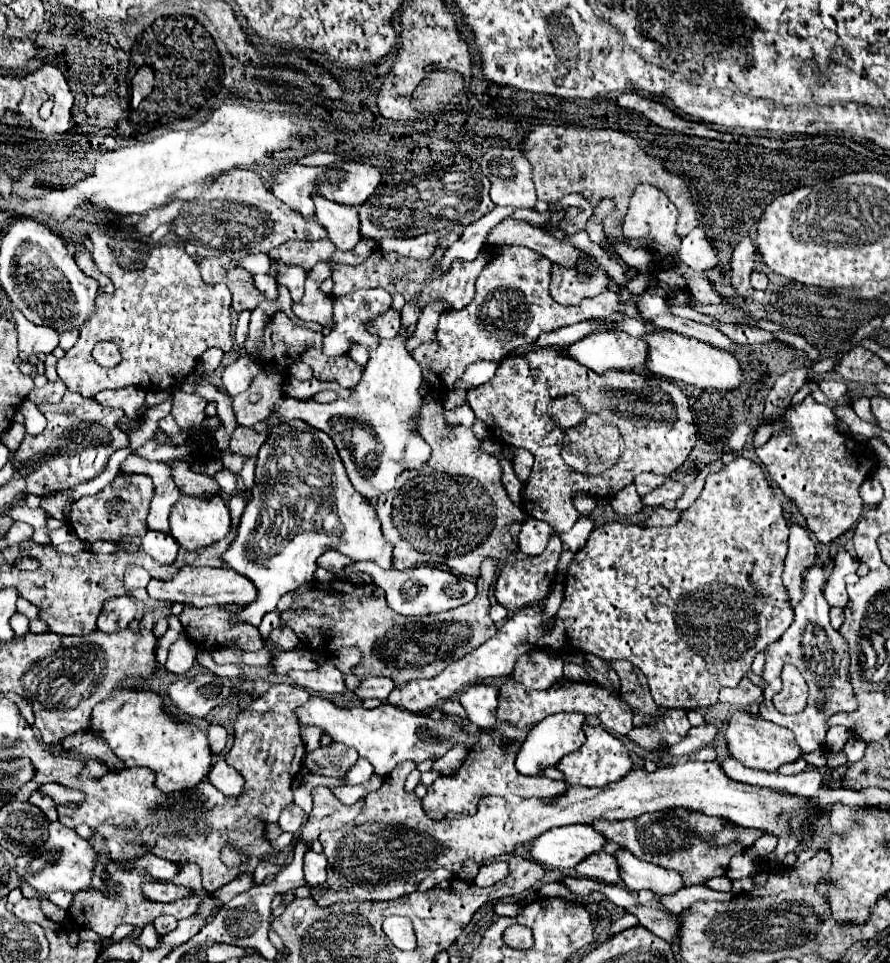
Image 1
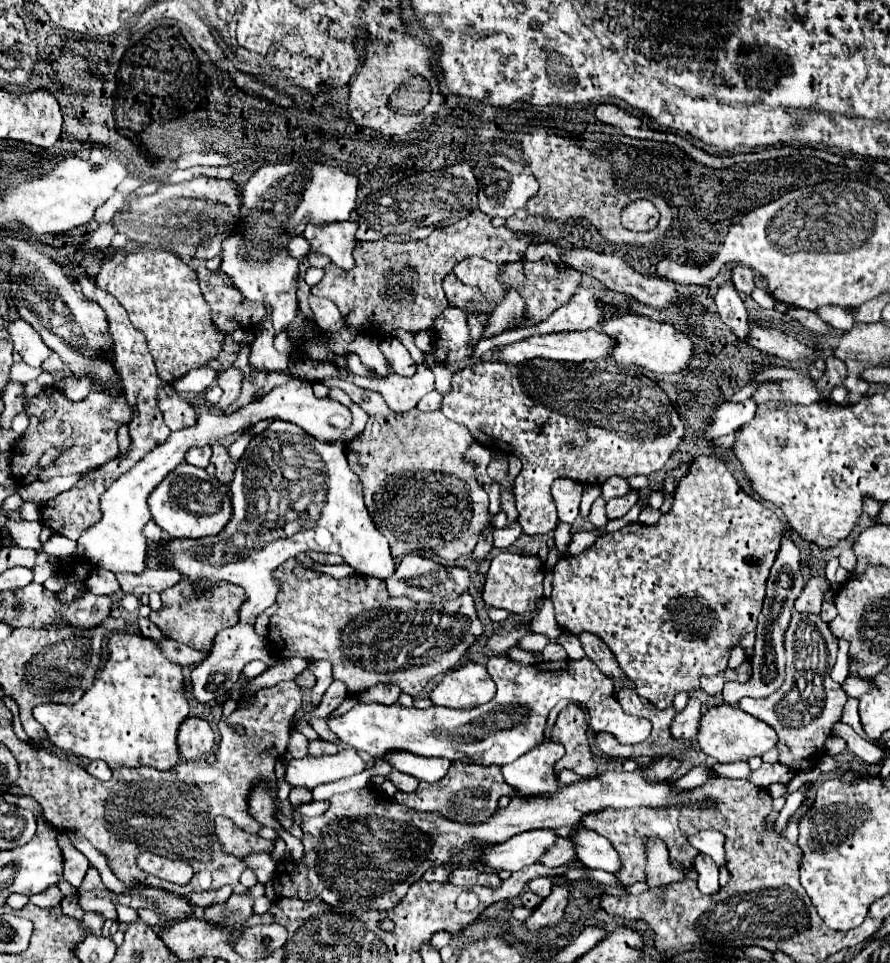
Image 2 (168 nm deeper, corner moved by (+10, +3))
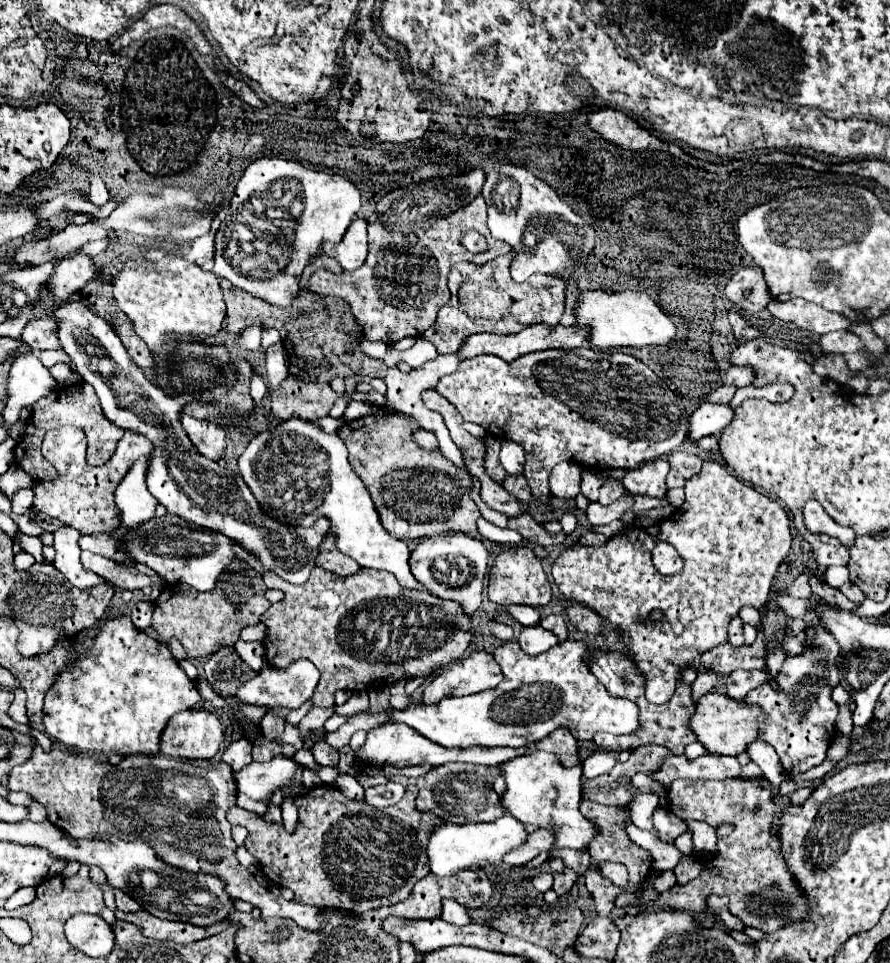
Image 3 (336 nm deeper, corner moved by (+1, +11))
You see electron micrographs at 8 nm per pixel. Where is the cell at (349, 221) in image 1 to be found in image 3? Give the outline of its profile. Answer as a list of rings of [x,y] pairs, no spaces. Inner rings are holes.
[[[355,218],[339,244],[323,244],[323,254],[335,258],[343,270],[359,268],[367,258],[367,220]]]

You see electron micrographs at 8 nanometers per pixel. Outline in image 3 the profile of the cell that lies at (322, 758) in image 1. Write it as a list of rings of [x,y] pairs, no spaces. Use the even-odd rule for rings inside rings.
[[[317,742],[311,748],[311,752],[321,766],[337,766],[339,764],[339,752],[335,748],[331,748],[327,742]]]

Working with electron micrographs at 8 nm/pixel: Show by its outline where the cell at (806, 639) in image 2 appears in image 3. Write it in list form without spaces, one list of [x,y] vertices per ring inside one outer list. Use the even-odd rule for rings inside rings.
[[[811,620],[809,624],[811,640],[807,640],[803,654],[793,656],[783,664],[775,680],[779,690],[775,690],[773,684],[763,684],[743,698],[743,702],[759,704],[767,712],[767,720],[759,728],[759,738],[777,750],[781,764],[789,774],[805,772],[825,760],[827,746],[835,736],[835,718],[839,714],[839,704],[831,698],[831,692],[839,684],[837,658],[841,648],[835,636],[831,636],[819,620]]]

